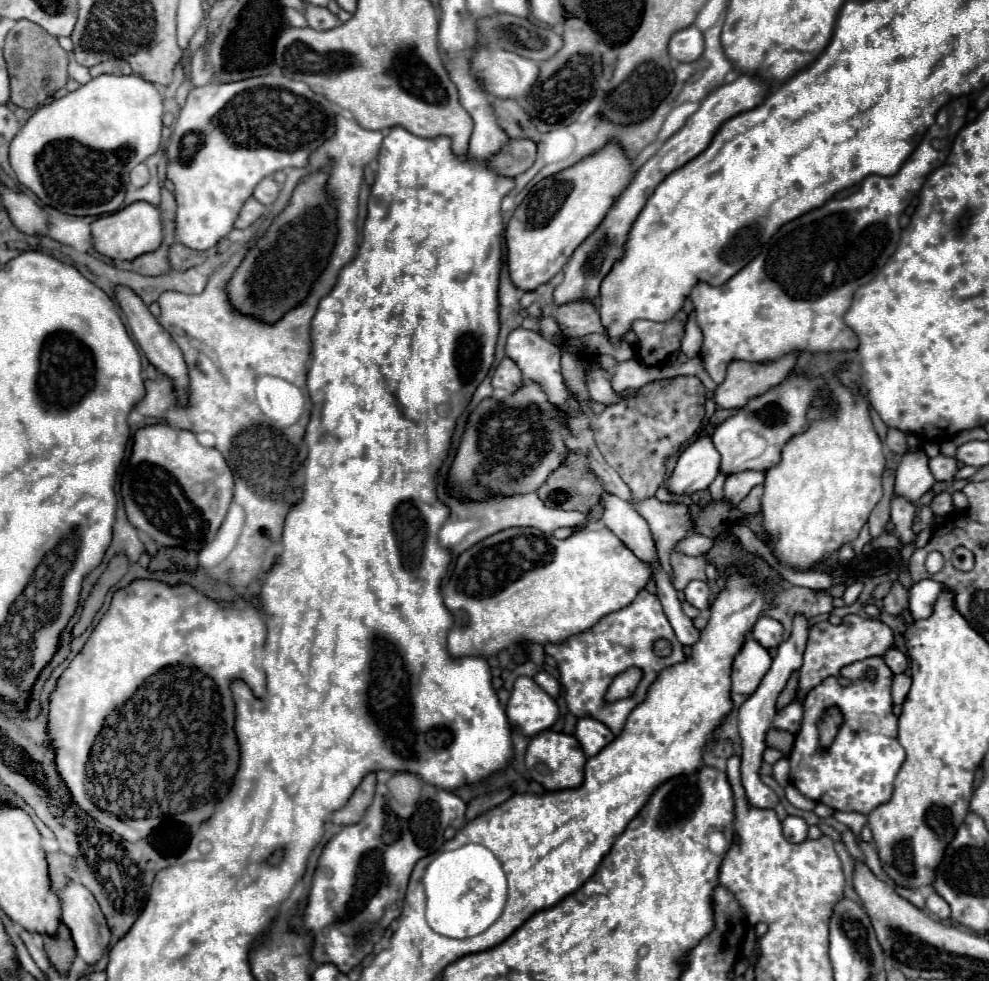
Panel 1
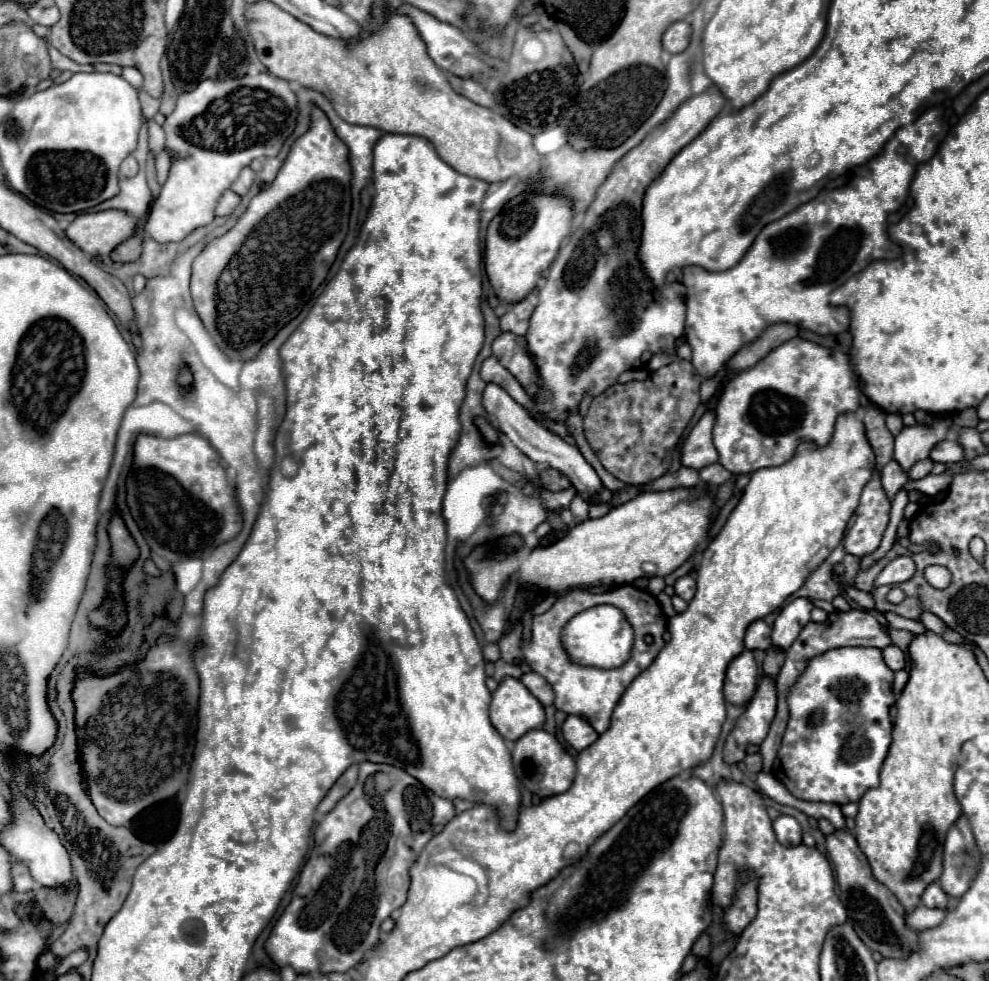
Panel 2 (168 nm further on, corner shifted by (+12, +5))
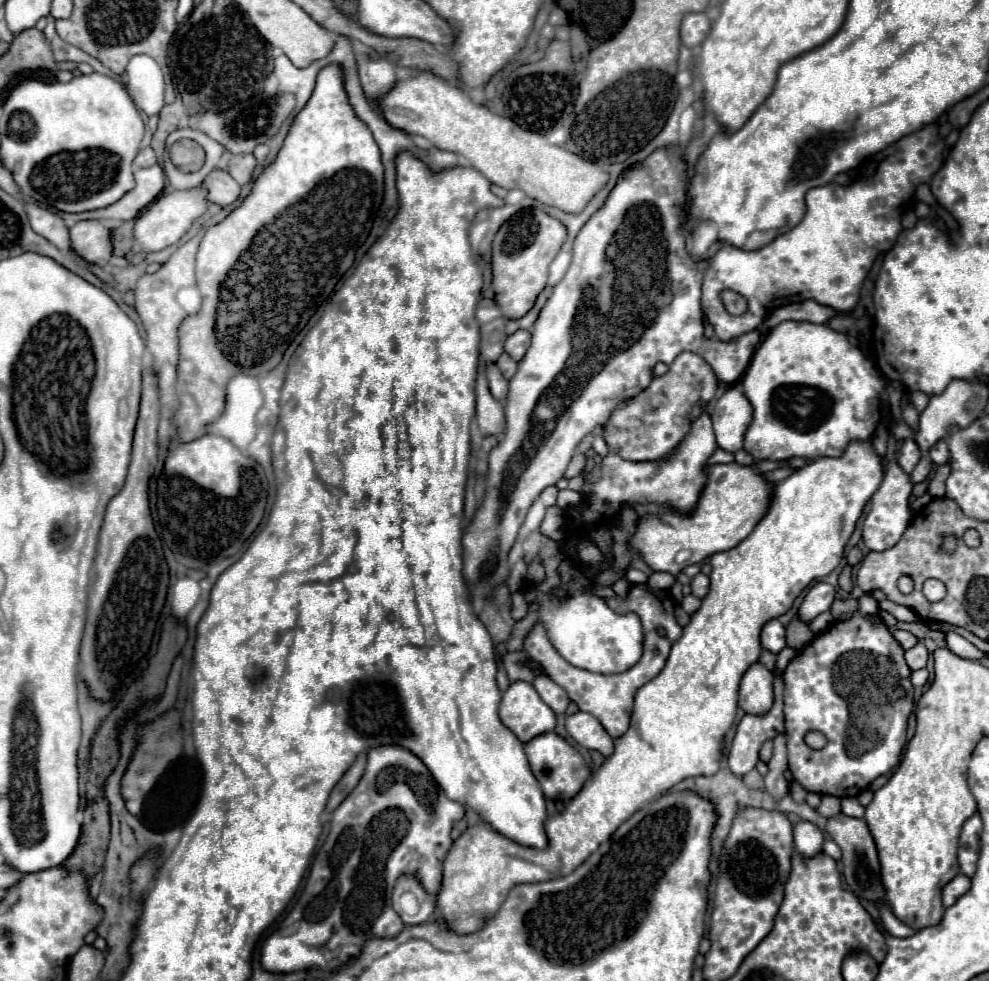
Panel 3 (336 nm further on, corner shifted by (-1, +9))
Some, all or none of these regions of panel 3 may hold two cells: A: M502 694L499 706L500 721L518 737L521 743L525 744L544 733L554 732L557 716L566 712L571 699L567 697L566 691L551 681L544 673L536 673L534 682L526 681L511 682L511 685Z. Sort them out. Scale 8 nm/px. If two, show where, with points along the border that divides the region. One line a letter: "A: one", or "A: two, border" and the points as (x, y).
A: two, border (530, 684), (541, 700), (557, 715)

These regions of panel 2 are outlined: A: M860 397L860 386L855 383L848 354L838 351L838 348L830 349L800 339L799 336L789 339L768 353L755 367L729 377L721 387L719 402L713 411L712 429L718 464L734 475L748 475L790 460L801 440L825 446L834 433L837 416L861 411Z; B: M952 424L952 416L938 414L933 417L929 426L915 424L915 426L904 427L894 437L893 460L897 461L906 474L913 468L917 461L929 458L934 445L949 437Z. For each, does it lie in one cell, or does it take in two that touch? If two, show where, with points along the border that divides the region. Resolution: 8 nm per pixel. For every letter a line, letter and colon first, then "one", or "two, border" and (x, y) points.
A: one
B: one

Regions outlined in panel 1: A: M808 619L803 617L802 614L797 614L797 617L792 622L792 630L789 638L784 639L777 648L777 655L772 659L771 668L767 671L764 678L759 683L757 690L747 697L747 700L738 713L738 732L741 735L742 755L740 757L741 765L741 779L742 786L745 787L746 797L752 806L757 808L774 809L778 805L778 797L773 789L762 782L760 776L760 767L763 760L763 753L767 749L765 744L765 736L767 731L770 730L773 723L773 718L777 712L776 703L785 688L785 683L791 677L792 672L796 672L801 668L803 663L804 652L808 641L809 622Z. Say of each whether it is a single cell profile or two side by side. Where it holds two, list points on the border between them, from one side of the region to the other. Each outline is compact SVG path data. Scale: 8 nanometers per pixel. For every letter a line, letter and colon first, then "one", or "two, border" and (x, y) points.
A: one

